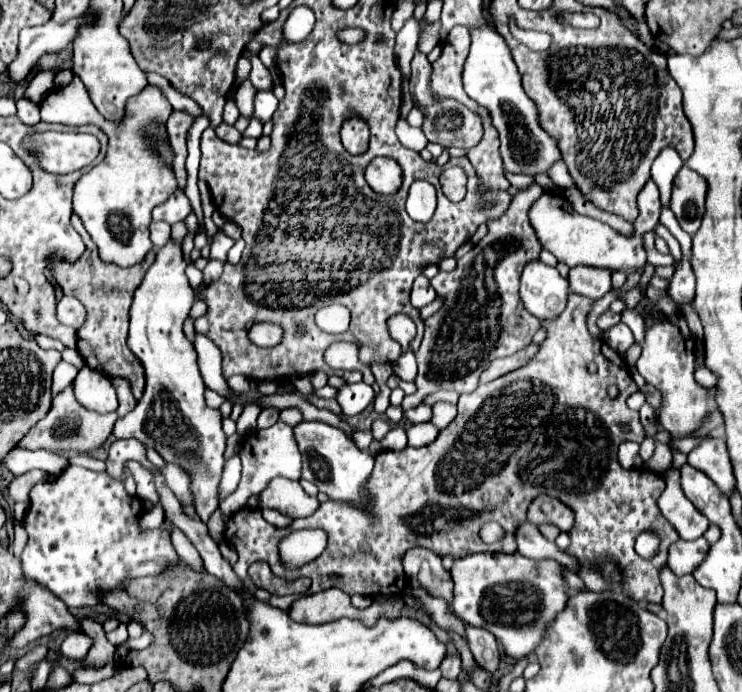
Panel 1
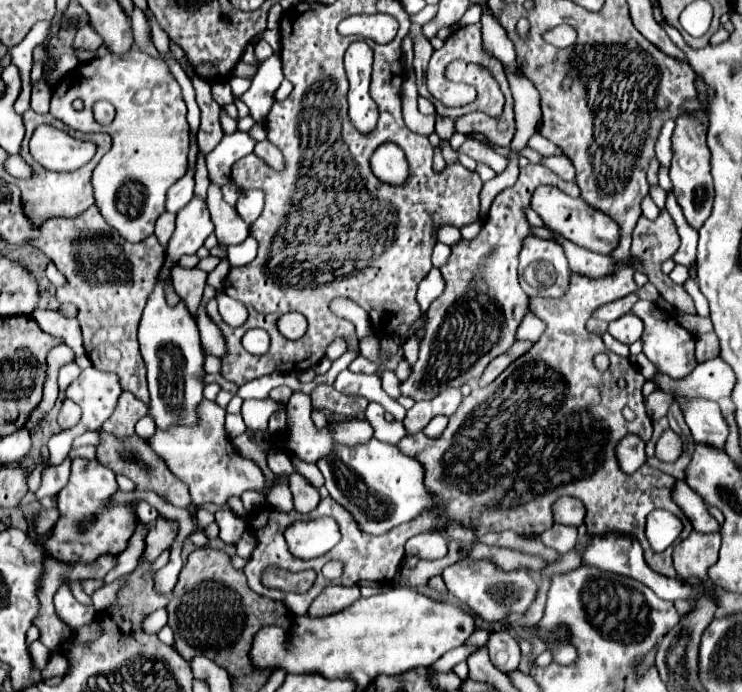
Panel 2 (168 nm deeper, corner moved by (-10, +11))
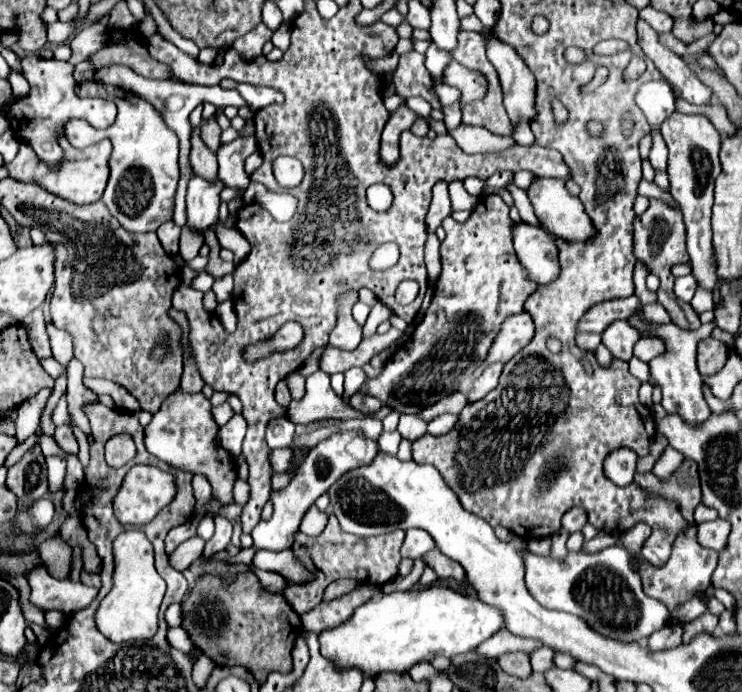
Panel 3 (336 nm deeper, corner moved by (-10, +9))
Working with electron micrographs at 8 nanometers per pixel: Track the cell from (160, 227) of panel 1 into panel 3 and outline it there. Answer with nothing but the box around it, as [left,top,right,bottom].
[158,221,180,255]

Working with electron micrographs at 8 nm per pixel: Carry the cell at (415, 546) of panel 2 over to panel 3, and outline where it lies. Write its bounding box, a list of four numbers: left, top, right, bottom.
[402,529,434,559]

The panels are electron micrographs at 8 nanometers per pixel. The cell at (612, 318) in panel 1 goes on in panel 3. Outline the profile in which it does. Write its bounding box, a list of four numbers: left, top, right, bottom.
[576,295,640,333]

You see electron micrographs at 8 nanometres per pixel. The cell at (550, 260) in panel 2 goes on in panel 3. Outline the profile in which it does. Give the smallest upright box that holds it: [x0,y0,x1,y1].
[512,221,560,285]

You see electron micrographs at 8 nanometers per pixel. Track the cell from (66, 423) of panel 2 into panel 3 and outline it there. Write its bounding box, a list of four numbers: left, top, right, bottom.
[54,425,78,455]

